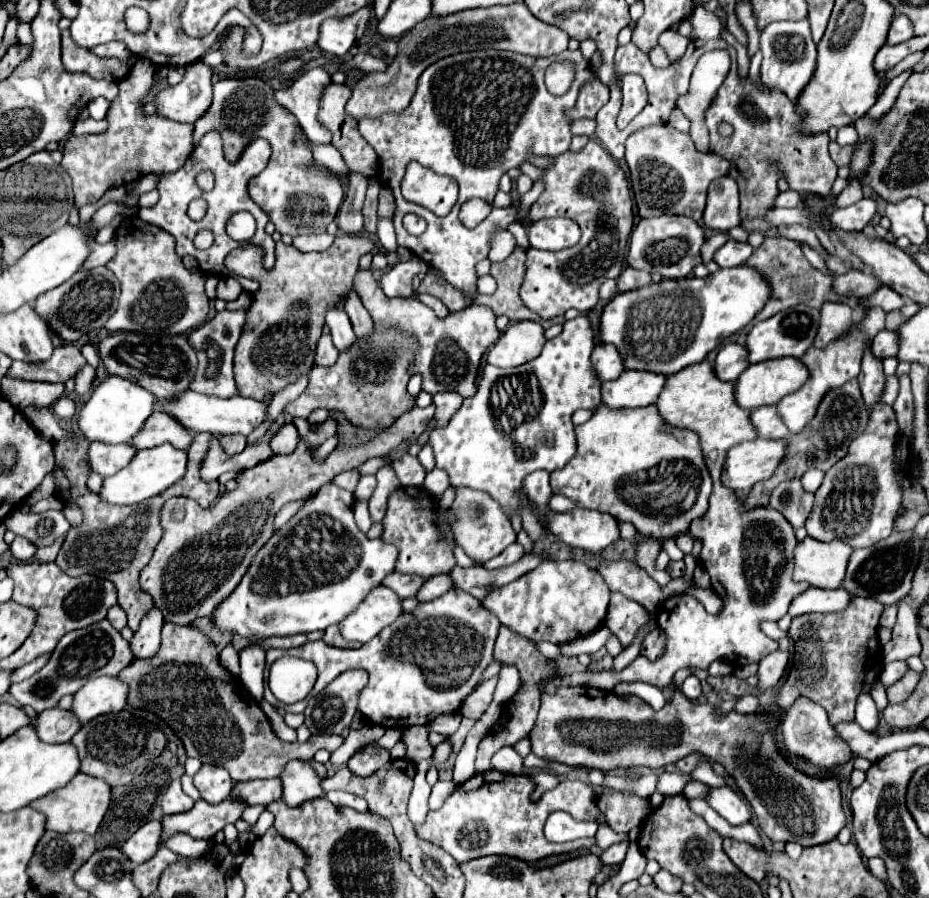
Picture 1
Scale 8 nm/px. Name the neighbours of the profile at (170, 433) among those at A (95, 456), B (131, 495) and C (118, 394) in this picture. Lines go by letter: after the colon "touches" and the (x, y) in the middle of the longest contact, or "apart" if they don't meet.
A: touches (132, 447)
B: touches (162, 444)
C: touches (141, 427)

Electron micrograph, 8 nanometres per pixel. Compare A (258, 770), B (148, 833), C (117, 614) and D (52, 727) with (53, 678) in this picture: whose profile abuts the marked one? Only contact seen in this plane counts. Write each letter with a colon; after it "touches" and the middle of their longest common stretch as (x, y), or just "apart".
A: touches (125, 667)
B: apart
C: touches (111, 625)
D: touches (46, 708)

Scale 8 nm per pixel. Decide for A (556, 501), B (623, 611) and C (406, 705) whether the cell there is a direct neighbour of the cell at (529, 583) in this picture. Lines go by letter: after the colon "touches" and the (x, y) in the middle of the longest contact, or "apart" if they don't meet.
A: apart
B: touches (607, 608)
C: touches (490, 611)

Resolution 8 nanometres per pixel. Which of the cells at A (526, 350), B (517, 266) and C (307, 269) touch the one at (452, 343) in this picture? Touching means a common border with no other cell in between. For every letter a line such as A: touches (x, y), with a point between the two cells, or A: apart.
A: touches (494, 342)
B: touches (486, 305)
C: touches (353, 278)

